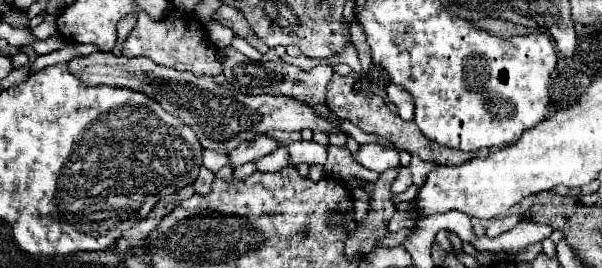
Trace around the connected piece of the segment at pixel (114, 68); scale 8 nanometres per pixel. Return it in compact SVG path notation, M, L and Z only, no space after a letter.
M93 52L85 58L75 58L69 62L71 74L81 78L91 86L119 86L139 90L153 100L157 100L169 114L181 118L183 124L191 126L203 148L217 152L231 152L245 140L255 138L271 130L305 130L331 132L339 130L327 118L317 116L309 106L299 104L291 96L249 96L231 88L231 84L221 76L193 76L191 72L179 72L175 68L165 68L149 58L125 58L113 56L111 52Z

